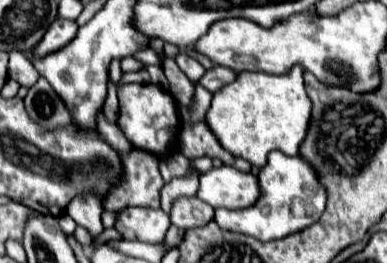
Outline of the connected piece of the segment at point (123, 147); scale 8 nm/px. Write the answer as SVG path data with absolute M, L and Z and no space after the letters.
M98 115L98 131L102 133L102 137L106 137L106 143L110 143L112 149L116 149L116 153L128 153L130 151L130 141L126 141L126 137L116 127L116 123L108 123L104 119L104 115Z

